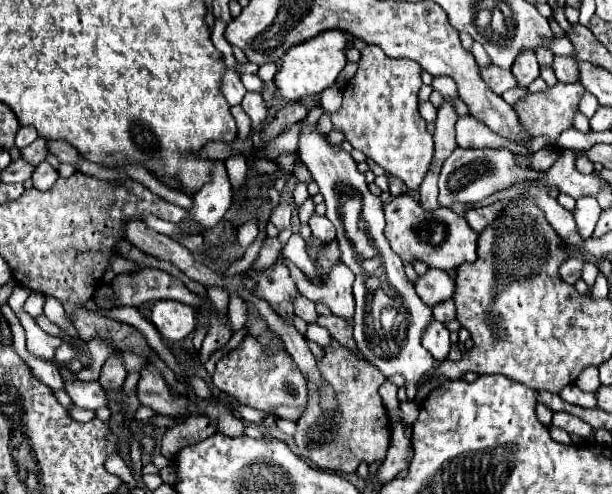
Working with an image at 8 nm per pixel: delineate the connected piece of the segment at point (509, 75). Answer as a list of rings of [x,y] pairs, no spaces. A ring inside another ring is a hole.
[[[491,66],[491,68],[481,70],[481,76],[493,88],[495,94],[503,94],[505,90],[511,90],[511,88],[519,86],[517,78],[513,76],[513,72],[511,70],[503,70],[499,66]]]

